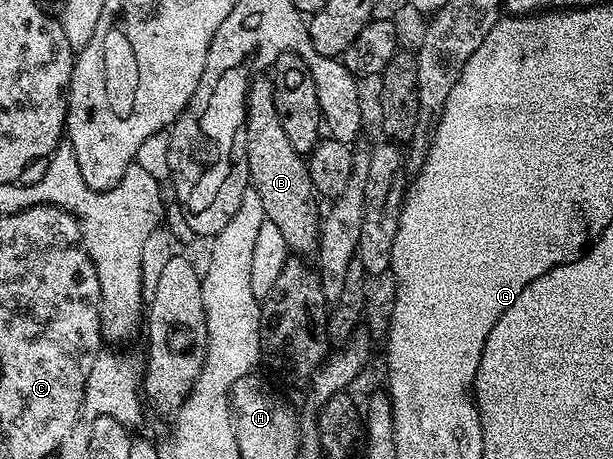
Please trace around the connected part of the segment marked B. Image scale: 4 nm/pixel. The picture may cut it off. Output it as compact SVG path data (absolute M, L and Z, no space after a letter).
M257 77L252 80L247 90L245 127L249 185L257 191L265 207L267 220L281 227L281 235L285 235L285 243L292 254L314 254L319 247L321 205L319 209L320 202L313 187L313 179L309 179L304 154L295 150L284 125L280 123L280 115L273 103L270 78Z

